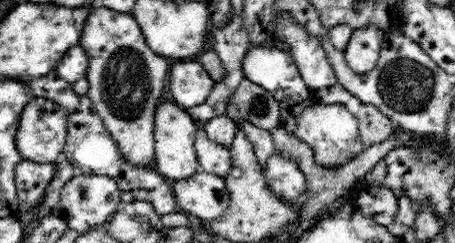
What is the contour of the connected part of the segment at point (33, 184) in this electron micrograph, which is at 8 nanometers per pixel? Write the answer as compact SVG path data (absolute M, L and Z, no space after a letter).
M23 159L16 167L16 189L19 212L33 208L41 202L47 185L56 173L57 163L35 163Z

